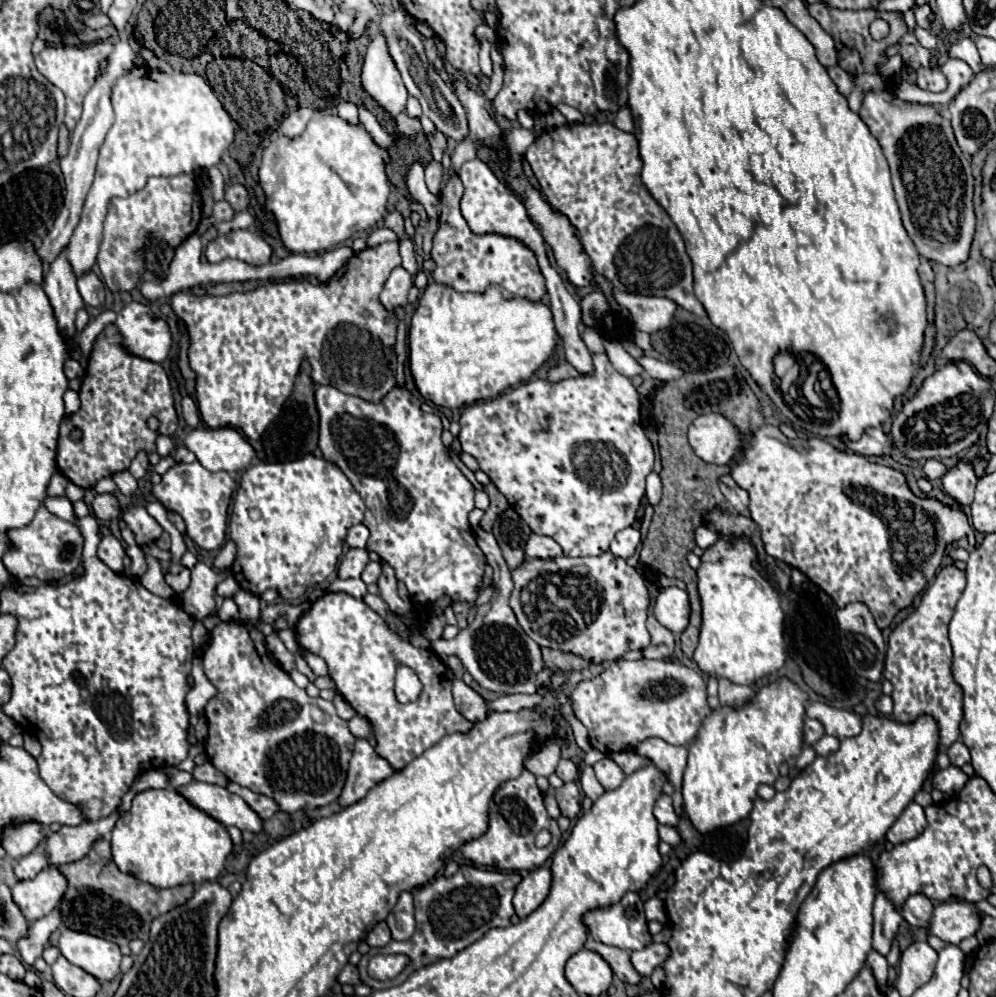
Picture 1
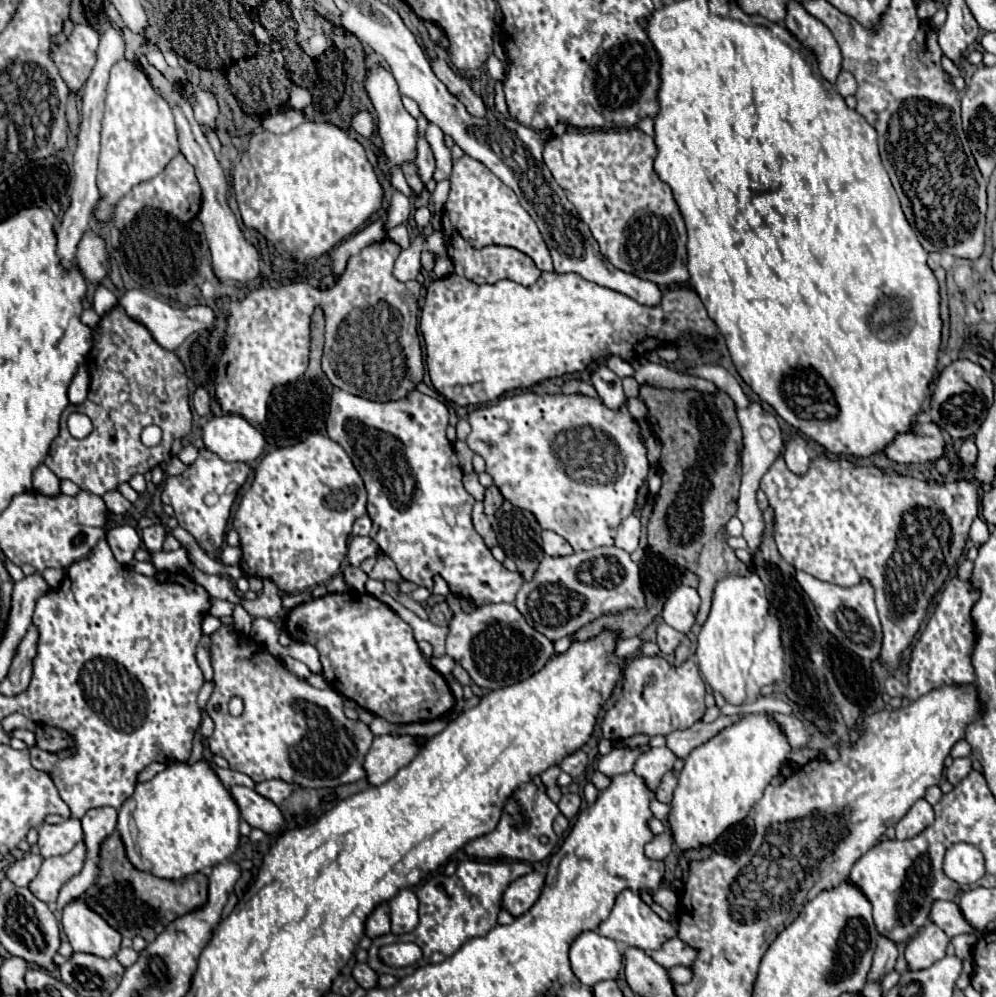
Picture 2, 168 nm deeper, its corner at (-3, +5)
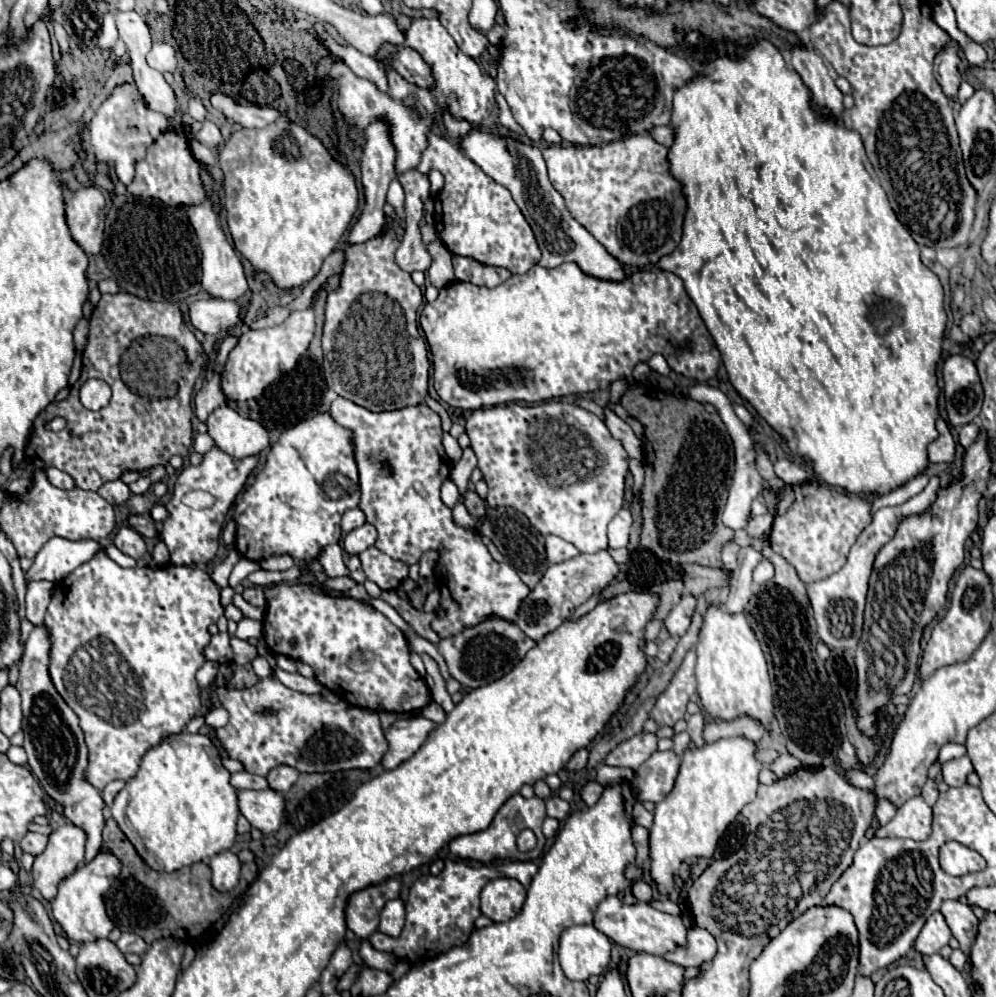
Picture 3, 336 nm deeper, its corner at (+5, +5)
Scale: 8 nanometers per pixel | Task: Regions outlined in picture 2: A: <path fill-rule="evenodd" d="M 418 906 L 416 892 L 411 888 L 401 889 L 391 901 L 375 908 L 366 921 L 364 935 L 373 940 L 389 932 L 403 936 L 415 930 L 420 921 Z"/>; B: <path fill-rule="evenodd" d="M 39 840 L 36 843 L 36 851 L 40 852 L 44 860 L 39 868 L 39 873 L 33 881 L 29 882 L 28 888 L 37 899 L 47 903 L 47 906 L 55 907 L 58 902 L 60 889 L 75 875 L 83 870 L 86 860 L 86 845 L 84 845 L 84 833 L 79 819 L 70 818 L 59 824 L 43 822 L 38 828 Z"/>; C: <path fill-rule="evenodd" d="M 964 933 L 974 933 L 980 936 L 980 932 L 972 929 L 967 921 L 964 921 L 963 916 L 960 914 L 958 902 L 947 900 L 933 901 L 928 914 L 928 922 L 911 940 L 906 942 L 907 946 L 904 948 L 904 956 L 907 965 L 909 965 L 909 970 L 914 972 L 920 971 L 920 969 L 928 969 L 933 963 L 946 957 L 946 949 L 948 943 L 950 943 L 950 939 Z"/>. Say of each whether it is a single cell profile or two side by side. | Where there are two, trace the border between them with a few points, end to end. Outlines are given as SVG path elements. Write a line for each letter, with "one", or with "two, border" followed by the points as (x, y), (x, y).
A: two, border (388, 903), (389, 917), (390, 931)
B: two, border (83, 842), (79, 841), (63, 854), (44, 858)
C: two, border (928, 922), (931, 921), (936, 924), (949, 939)

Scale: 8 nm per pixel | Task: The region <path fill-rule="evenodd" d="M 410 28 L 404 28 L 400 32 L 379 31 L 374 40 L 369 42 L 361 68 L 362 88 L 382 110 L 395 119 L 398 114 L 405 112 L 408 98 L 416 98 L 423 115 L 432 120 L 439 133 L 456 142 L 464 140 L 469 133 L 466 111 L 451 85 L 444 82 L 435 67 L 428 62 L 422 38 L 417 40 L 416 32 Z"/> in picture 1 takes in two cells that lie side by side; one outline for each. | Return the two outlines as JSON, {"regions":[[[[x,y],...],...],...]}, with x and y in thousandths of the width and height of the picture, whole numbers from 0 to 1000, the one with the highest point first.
{"regions":[[[[406,28],[402,32],[400,30],[386,30],[385,35],[388,39],[390,54],[397,62],[398,69],[401,70],[411,97],[420,100],[425,115],[434,120],[439,131],[446,137],[458,140],[458,142],[466,140],[471,133],[468,111],[466,111],[464,103],[460,100],[453,85],[449,81],[446,82],[437,67],[430,62],[429,55],[426,53],[427,46],[424,43],[424,38],[419,40],[418,32],[414,32],[412,28]]],[[[381,31],[370,42],[362,68],[362,85],[366,93],[394,118],[407,112],[411,94],[397,62],[390,54],[388,39]]]]}

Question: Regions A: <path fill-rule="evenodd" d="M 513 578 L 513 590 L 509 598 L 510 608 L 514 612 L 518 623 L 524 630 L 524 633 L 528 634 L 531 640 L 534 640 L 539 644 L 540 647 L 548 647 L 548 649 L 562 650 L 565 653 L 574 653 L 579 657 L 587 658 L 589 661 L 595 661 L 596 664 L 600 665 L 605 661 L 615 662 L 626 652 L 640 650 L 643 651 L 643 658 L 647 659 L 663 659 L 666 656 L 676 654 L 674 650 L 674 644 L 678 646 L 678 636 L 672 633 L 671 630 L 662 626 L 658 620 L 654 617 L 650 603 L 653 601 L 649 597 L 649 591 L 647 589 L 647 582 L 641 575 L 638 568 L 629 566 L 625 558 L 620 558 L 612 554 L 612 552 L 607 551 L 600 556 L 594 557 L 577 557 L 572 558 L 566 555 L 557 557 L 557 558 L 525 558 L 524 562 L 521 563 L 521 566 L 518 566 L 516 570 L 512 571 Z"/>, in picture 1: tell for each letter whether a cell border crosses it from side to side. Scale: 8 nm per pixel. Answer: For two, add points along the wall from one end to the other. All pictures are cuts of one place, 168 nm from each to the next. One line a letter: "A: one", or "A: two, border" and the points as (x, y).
A: two, border (651, 611), (646, 616), (646, 628), (650, 636), (650, 642), (643, 651)

